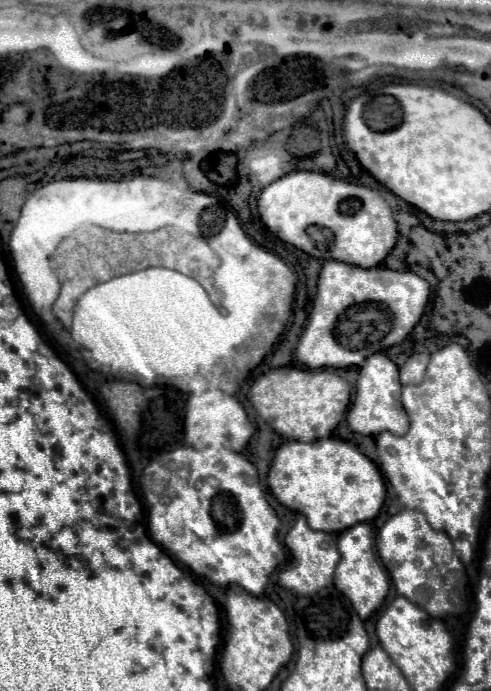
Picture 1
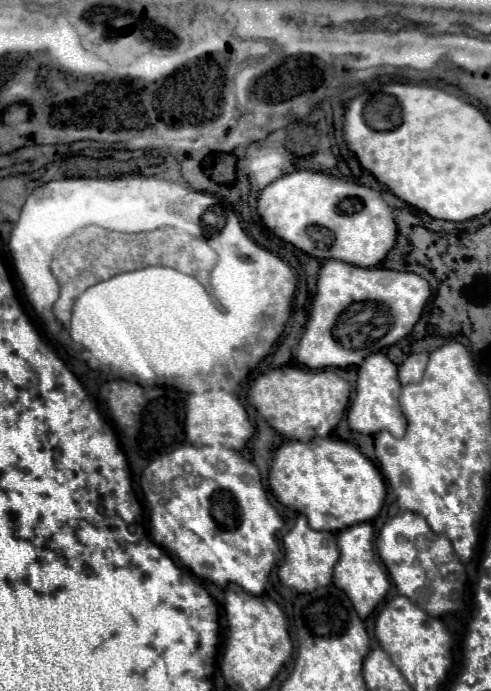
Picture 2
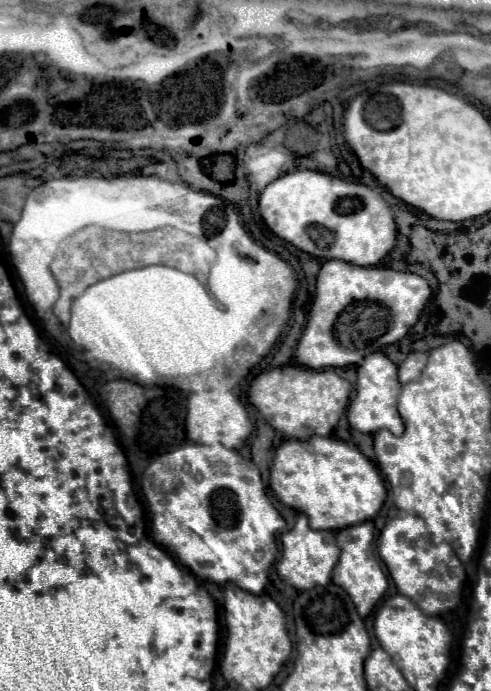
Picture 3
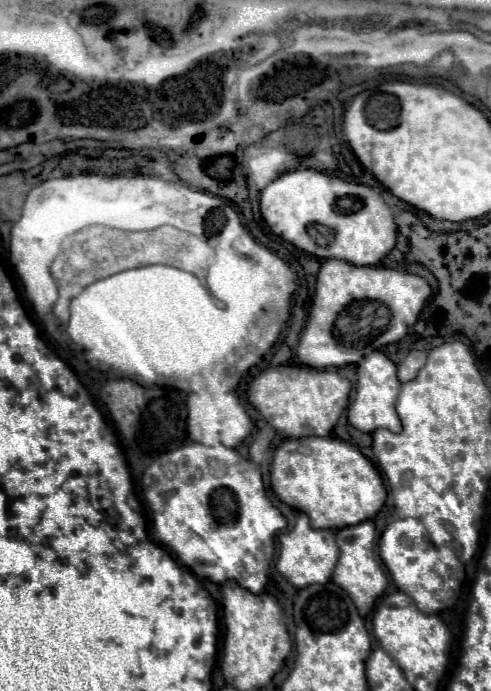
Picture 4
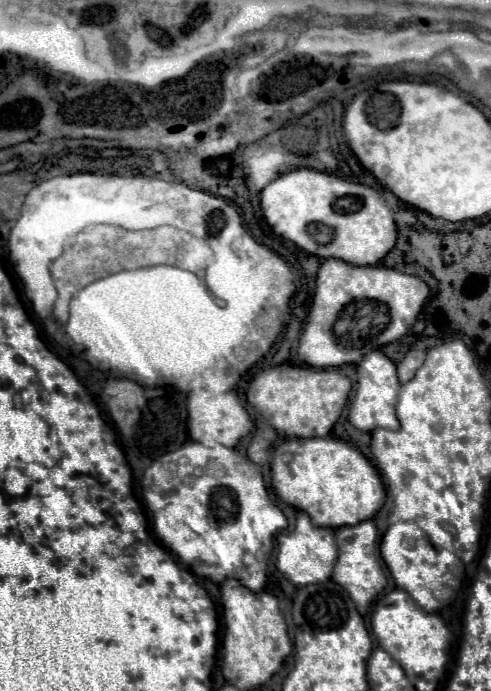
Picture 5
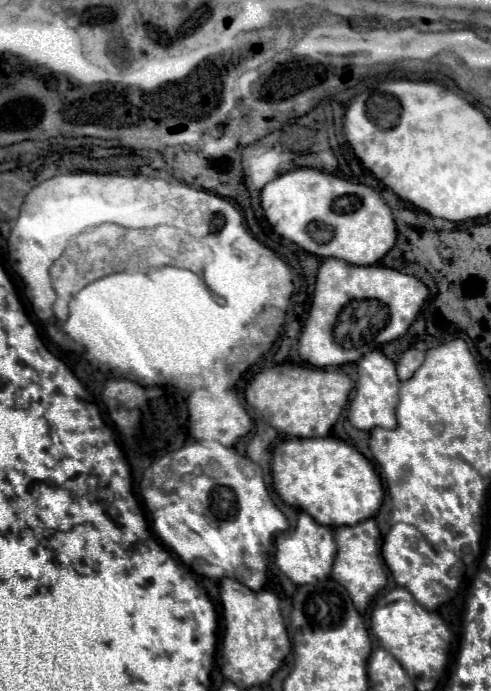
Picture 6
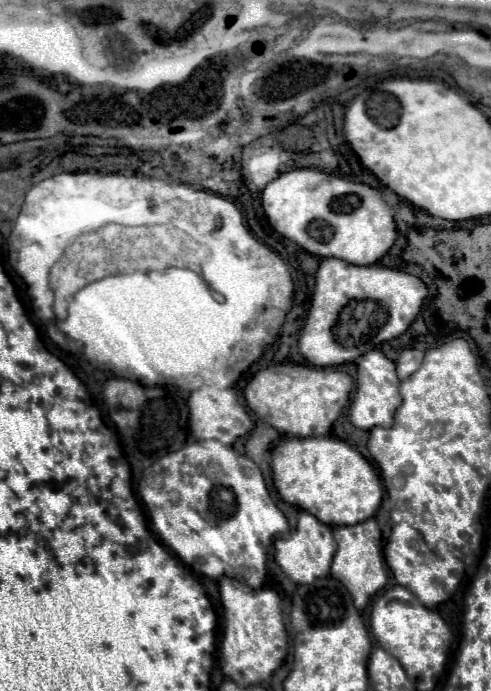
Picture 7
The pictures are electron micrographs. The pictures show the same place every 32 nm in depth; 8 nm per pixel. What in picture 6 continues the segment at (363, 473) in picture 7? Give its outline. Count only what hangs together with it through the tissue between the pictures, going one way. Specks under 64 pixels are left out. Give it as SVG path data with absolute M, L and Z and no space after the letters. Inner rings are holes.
M290 438L284 440L274 448L274 458L272 458L272 478L274 478L274 488L278 496L304 512L308 512L316 524L324 526L348 526L348 524L358 524L362 520L374 518L378 508L382 506L384 500L384 486L380 480L380 474L376 468L350 444L346 444L340 438Z

